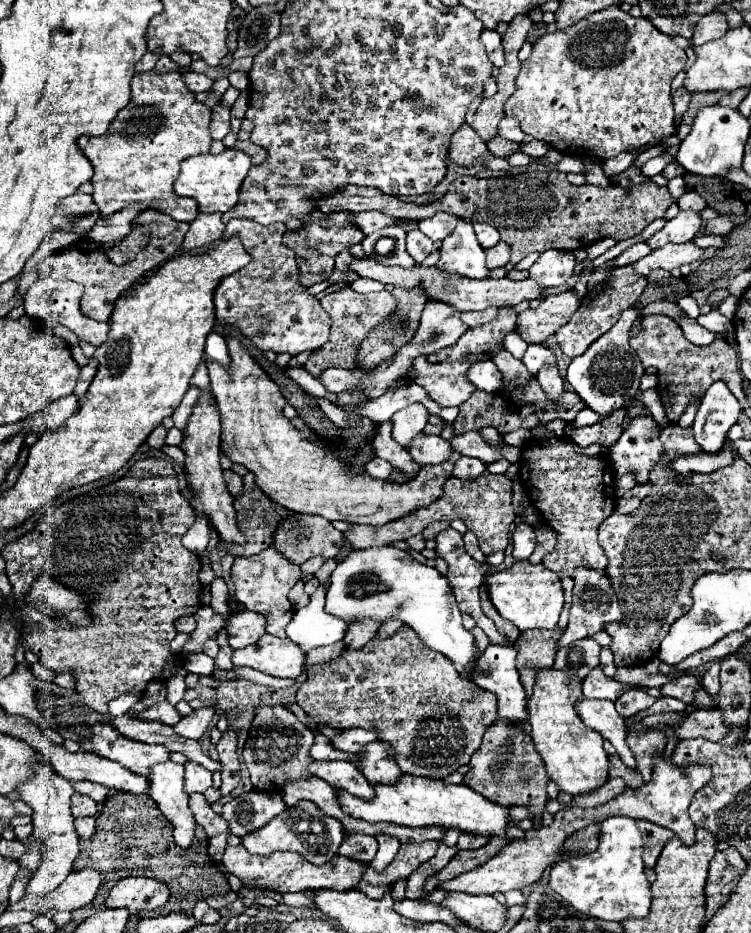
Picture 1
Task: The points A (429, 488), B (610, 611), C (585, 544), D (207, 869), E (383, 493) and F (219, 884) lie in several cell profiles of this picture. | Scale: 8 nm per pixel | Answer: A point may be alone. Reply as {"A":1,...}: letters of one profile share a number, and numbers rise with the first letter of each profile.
{"A":1,"B":2,"C":3,"D":4,"E":1,"F":4}

